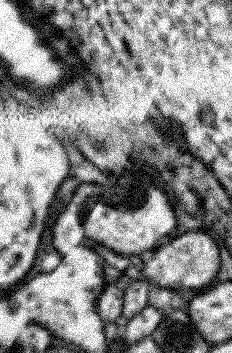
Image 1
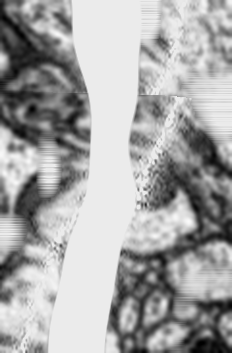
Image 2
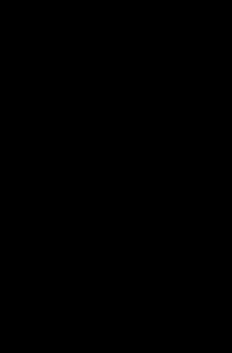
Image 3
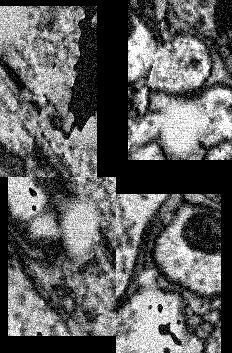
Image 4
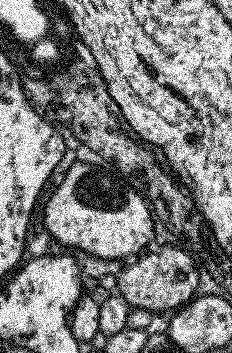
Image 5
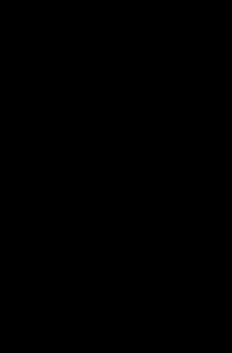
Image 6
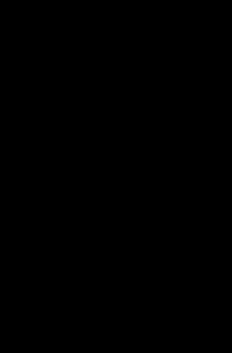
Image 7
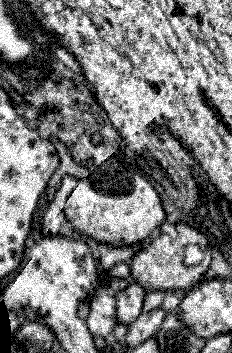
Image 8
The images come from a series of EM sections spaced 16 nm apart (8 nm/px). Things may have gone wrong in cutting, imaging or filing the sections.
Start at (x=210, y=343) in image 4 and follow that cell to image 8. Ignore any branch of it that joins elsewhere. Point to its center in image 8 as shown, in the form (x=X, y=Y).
(x=130, y=303)

